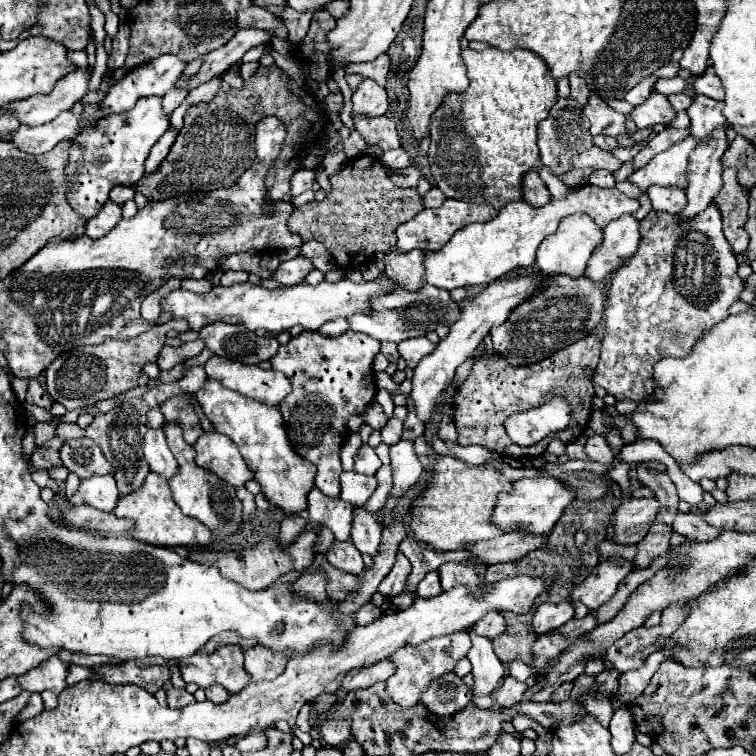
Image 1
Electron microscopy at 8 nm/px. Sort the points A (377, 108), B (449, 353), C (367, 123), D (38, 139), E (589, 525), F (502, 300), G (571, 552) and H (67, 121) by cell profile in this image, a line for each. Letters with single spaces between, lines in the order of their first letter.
A
B F
C
D H
E G

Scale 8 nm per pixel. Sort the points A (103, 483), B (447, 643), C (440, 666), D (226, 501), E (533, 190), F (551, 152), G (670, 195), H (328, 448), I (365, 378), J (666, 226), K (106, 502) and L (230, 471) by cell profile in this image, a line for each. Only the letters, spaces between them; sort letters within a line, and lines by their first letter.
A K
B C
D
E
F
G
H I
J
L

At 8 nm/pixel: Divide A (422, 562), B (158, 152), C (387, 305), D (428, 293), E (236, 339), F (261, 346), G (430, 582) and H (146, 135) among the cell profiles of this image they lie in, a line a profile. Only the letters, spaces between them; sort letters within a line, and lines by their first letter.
A
B
C D
E F
G
H

